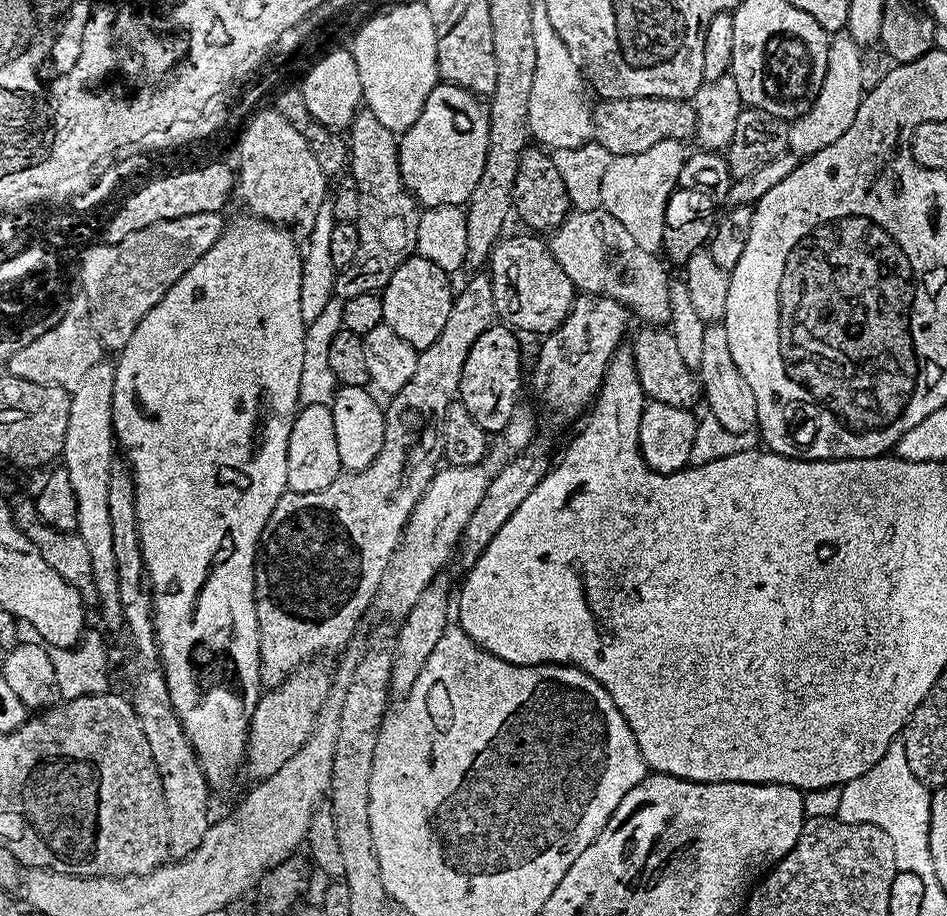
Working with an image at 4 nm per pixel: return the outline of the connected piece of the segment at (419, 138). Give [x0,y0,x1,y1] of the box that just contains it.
[398,82,488,209]

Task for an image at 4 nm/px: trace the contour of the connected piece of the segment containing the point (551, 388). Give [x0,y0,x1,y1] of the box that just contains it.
[530,292,629,423]

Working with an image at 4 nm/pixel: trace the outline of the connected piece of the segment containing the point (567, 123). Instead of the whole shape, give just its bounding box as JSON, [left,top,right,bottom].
[528,2,593,150]

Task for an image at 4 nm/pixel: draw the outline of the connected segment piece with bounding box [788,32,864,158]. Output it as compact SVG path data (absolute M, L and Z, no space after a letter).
M846 32L835 33L828 44L827 72L812 106L788 127L788 149L798 158L807 158L832 145L853 125L863 100L861 47Z

